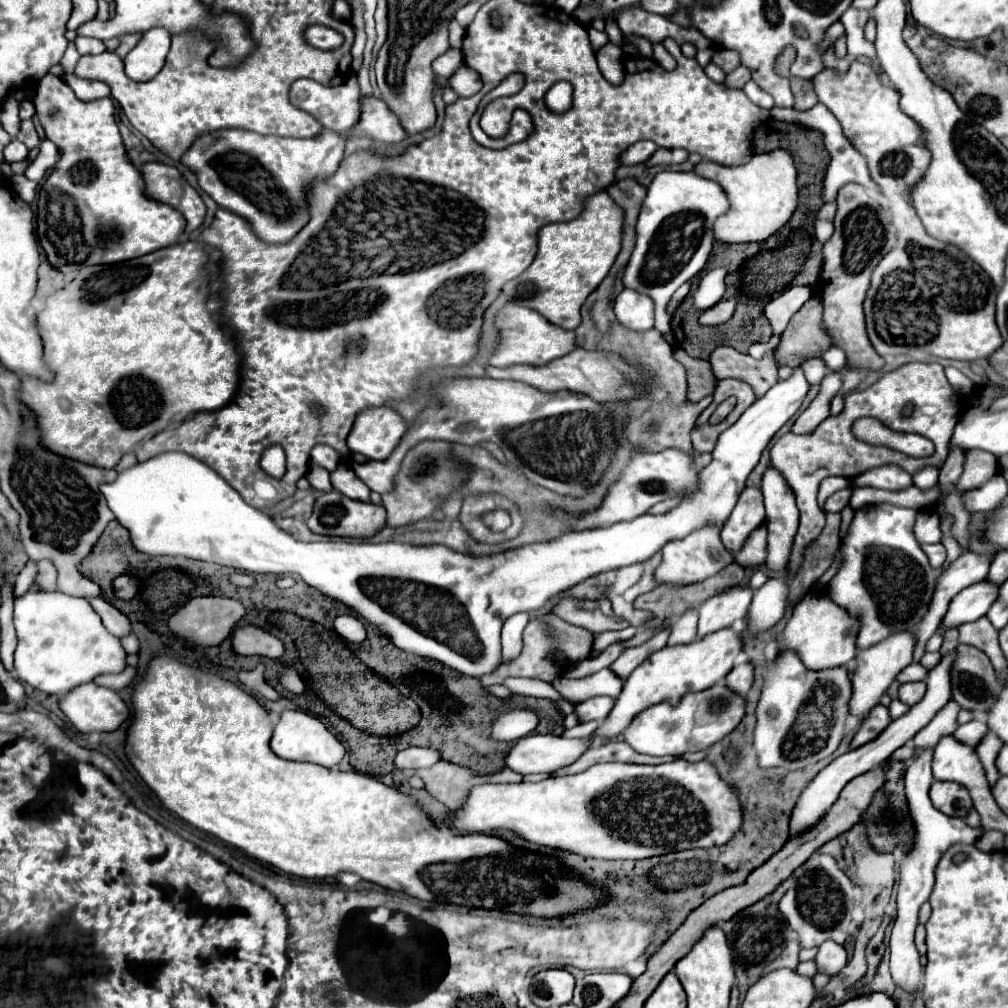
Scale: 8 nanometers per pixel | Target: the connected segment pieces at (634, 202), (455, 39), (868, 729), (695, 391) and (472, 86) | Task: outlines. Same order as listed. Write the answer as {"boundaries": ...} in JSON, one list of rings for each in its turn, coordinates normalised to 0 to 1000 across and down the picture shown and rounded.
{"boundaries":[[[[621,176],[621,178],[615,178],[609,184],[605,184],[601,189],[621,211],[619,229],[629,229],[629,223],[631,223],[631,217],[635,211],[635,203],[641,195],[641,186],[635,184],[631,178]]],[[[448,21],[446,23],[446,45],[456,47],[458,39],[460,39],[460,33],[462,33],[462,29],[454,21]]],[[[877,699],[867,701],[867,705],[861,709],[861,713],[857,715],[857,719],[853,721],[853,725],[849,727],[849,731],[845,733],[843,741],[845,741],[845,743],[851,743],[851,741],[859,739],[861,735],[869,733],[883,717],[885,717],[885,711],[883,711],[881,703],[879,703]]],[[[671,346],[669,352],[683,368],[683,396],[685,398],[694,398],[700,392],[704,392],[708,388],[708,382],[710,382],[704,360],[698,358],[698,356],[685,354],[679,346]]],[[[459,64],[446,76],[446,86],[456,96],[468,96],[478,88],[478,78],[471,69]]]]}

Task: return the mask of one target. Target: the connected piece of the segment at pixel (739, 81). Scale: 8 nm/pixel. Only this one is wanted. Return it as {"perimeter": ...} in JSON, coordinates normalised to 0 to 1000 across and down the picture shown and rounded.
{"perimeter":[[[734,64],[732,68],[728,68],[726,72],[722,72],[720,74],[720,84],[724,84],[724,86],[738,86],[738,82],[744,78],[744,70],[738,66],[738,64]]]}

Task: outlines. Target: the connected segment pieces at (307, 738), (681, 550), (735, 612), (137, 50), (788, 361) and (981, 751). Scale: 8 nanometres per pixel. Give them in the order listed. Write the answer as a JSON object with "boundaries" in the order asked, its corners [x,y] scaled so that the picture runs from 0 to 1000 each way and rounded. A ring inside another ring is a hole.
{"boundaries":[[[[280,705],[278,715],[272,723],[272,731],[268,735],[268,741],[280,753],[308,755],[308,757],[313,757],[313,759],[319,759],[325,763],[333,761],[343,747],[341,739],[315,713],[312,713],[310,709],[306,709],[302,705]]],[[[708,521],[690,525],[688,529],[681,531],[681,535],[663,538],[656,548],[657,559],[655,563],[651,563],[651,570],[649,570],[649,574],[653,574],[655,580],[687,580],[710,570],[728,557],[728,551],[720,547],[720,543],[714,537],[714,523]]],[[[726,582],[708,594],[702,594],[692,604],[692,632],[700,632],[708,626],[724,622],[728,616],[738,614],[744,602],[746,584]]],[[[161,27],[145,31],[139,43],[123,57],[125,74],[136,81],[151,78],[161,68],[169,49],[169,33]]],[[[806,293],[776,330],[776,338],[770,346],[772,360],[790,364],[802,354],[815,352],[823,344],[825,334],[815,322],[815,297],[813,293]]],[[[980,725],[980,729],[972,735],[972,739],[968,741],[968,745],[970,745],[970,749],[972,749],[972,755],[974,755],[974,759],[976,759],[976,765],[978,765],[978,771],[980,771],[980,777],[982,777],[982,781],[986,781],[986,777],[988,777],[988,773],[992,771],[992,767],[990,767],[990,763],[988,763],[988,751],[990,751],[990,745],[994,743],[994,737],[990,735],[990,731],[984,727],[984,725]]]]}

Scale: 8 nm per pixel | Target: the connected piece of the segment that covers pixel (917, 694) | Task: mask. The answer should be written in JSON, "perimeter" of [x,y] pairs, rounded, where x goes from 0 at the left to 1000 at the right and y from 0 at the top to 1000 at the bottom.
{"perimeter":[[[911,676],[911,678],[897,678],[897,680],[893,682],[893,695],[905,701],[907,697],[911,697],[911,695],[915,693],[917,686],[919,686],[919,678],[917,678],[917,676]]]}

